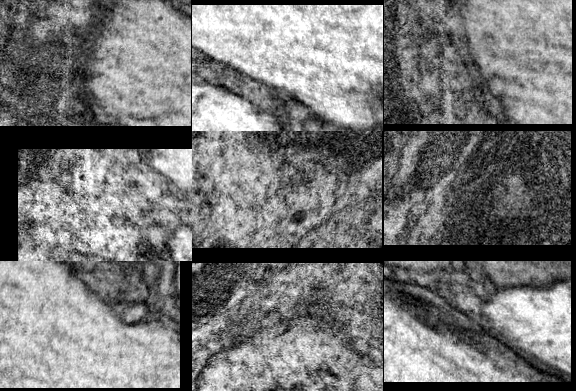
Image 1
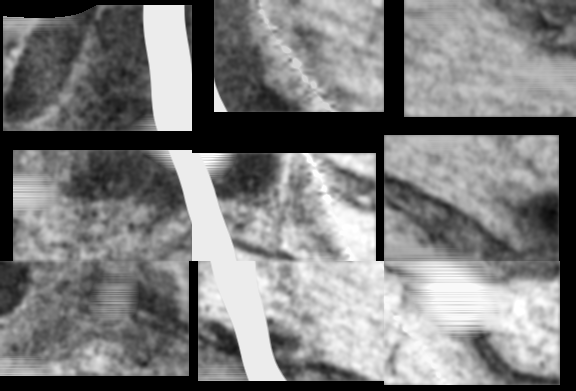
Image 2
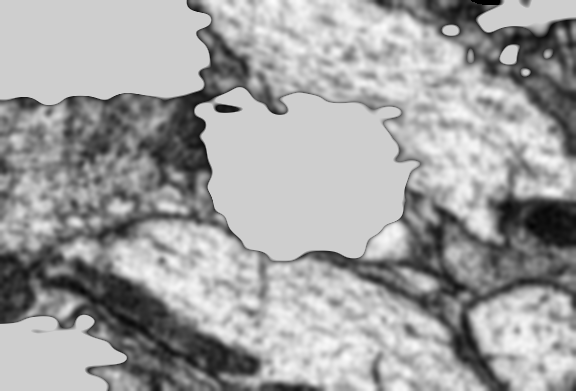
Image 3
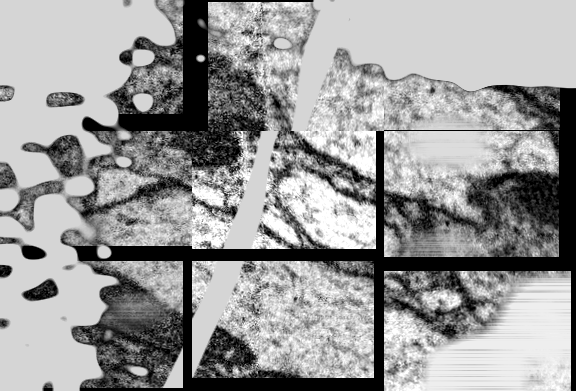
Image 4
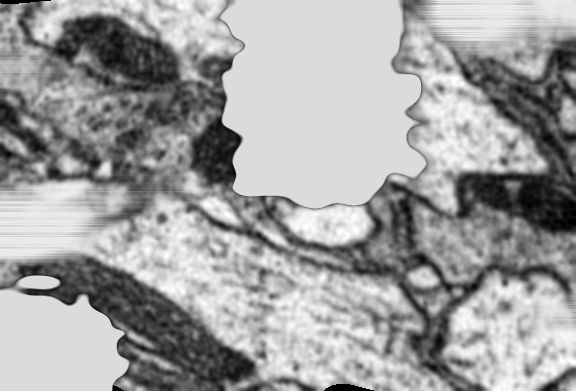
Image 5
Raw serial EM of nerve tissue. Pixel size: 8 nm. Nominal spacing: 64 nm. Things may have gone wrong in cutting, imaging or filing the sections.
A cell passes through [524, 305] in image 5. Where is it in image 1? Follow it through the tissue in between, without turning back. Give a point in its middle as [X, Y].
[564, 326]

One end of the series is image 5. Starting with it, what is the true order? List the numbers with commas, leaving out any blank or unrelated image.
5, 4, 3, 2, 1

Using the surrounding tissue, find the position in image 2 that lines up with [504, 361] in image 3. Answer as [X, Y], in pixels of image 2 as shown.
[494, 339]

